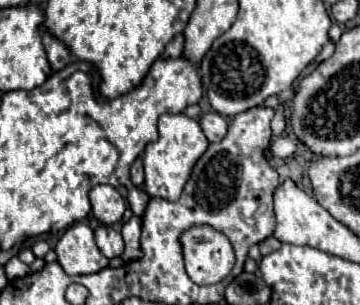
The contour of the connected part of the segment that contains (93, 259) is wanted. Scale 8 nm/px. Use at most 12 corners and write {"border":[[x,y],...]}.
{"border":[[72,224],[54,252],[66,274],[94,274],[108,258],[88,224]]}

